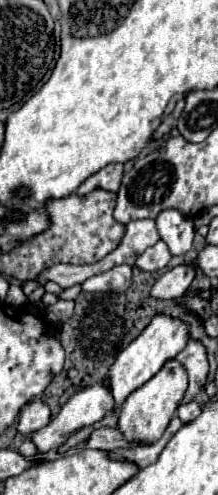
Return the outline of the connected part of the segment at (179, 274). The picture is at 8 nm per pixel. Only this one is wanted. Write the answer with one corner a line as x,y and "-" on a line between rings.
175,266
173,270
165,272
151,288
149,296
157,300
173,300
187,292
195,278
195,268
191,266

